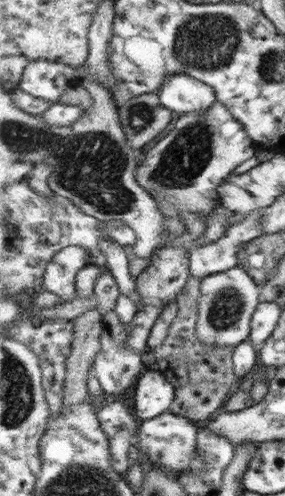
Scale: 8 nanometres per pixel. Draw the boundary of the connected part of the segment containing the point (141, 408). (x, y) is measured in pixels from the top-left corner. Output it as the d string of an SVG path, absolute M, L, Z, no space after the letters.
M146 370L140 379L136 381L135 388L135 409L138 417L141 421L148 421L151 418L156 418L161 414L169 412L170 406L174 404L176 400L175 386L170 382L168 378L158 371L148 371Z

